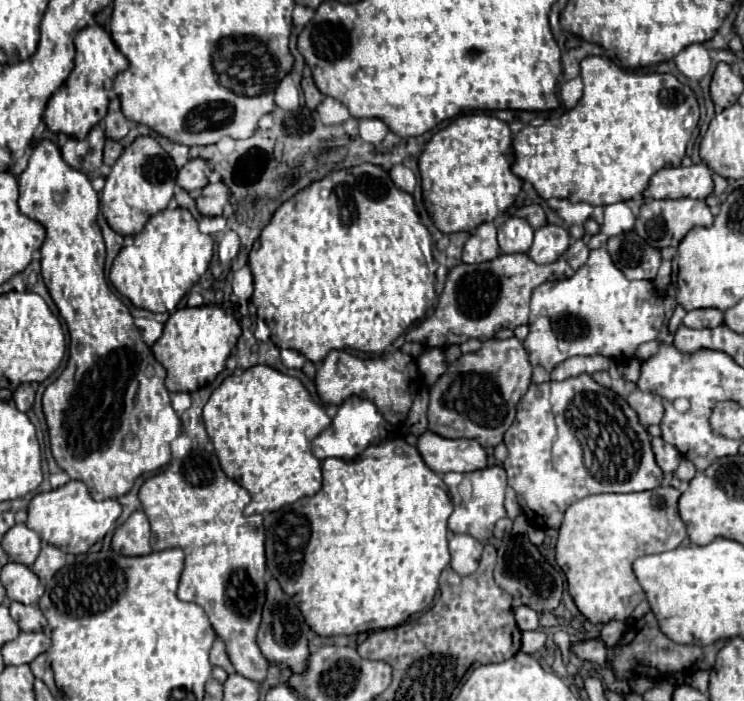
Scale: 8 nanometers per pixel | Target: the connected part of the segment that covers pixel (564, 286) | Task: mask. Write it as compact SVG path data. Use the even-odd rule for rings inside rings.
M605 248L591 250L589 260L565 280L555 280L549 284L541 284L541 288L533 290L531 296L531 314L529 314L529 334L523 340L523 346L529 354L529 362L533 366L543 366L551 372L557 364L573 356L607 356L611 360L629 360L635 356L639 344L655 340L663 328L665 308L663 298L657 292L655 284L649 280L627 280L621 270L615 268L611 256Z

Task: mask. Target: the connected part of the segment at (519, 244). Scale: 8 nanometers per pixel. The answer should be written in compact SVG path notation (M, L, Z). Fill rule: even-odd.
M509 216L501 226L497 234L499 246L505 254L515 254L515 252L529 252L533 244L533 228L525 218Z

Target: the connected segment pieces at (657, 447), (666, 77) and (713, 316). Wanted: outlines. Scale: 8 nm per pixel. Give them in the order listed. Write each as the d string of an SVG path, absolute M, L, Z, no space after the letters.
M653 438L653 454L663 472L675 472L675 468L681 462L681 454L677 452L677 448L663 442L661 438Z
M587 56L581 62L581 80L585 86L583 98L573 110L557 120L547 120L543 126L525 126L513 138L513 174L531 182L543 200L563 198L591 206L631 200L647 190L655 172L681 164L687 142L699 122L699 104L689 86L681 84L673 74L633 74L621 70L615 62L601 56Z
M703 308L703 310L691 310L683 318L683 324L687 328L717 328L723 324L723 312L717 308Z

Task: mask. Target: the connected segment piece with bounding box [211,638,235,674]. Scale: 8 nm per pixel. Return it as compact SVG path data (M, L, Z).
M219 638L215 640L215 644L213 644L213 648L211 648L211 662L217 662L221 668L225 668L225 670L227 670L227 674L233 674L233 672L235 672L235 668L233 668L233 664L231 664L231 660L227 658L225 646L223 646L223 642L221 642Z

